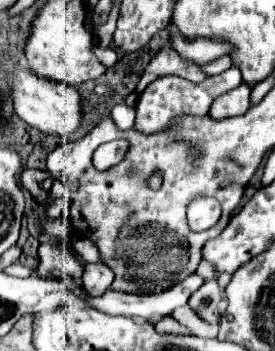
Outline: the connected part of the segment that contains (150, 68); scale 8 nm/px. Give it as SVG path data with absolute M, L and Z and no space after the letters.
M169 41L153 55L149 65L145 67L145 71L143 71L143 75L141 75L139 83L137 83L137 93L141 93L151 81L155 81L161 75L179 75L179 77L189 79L193 83L201 83L201 81L205 81L209 77L207 73L201 71L199 65L183 59L173 49L173 45Z

